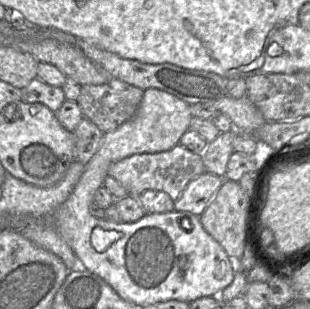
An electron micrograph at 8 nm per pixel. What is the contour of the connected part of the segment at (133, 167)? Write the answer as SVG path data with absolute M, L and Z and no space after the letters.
M178 143L166 151L133 154L114 162L108 168L107 176L115 178L130 196L138 198L144 191L158 190L167 193L172 200L176 201L187 184L204 172L206 171L202 155Z

